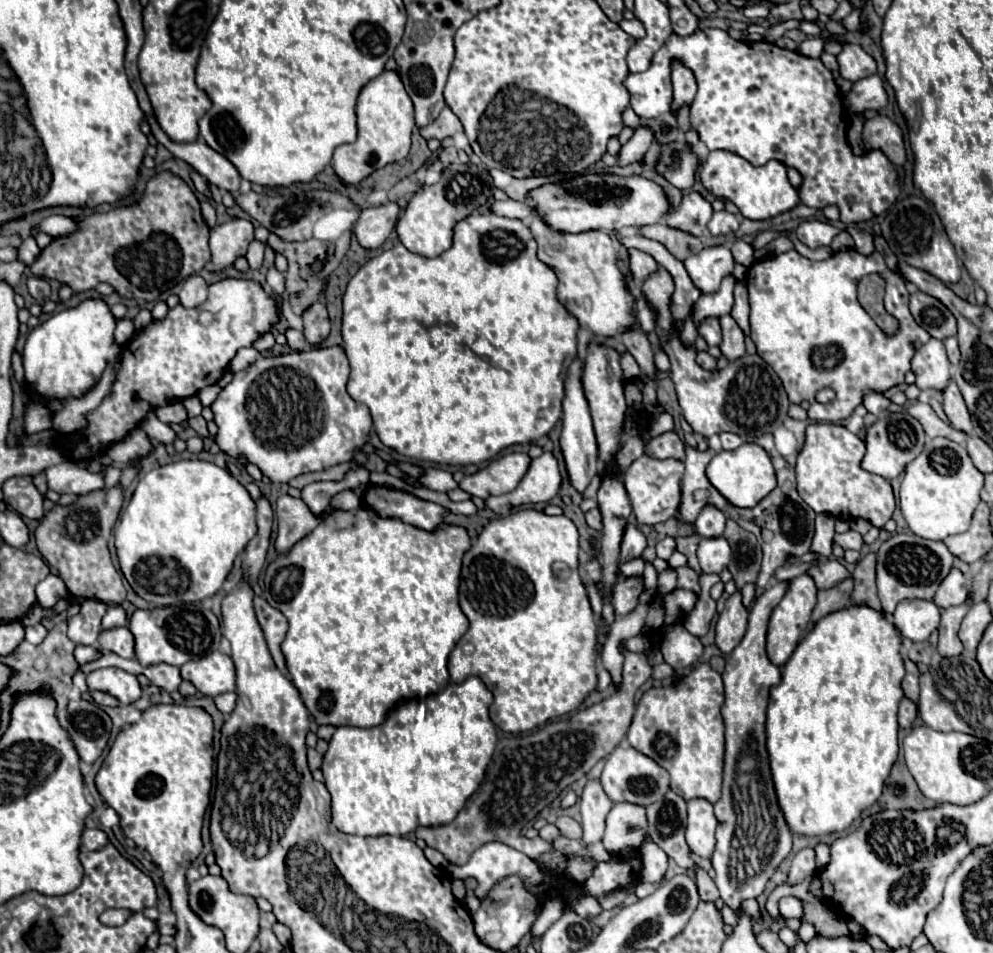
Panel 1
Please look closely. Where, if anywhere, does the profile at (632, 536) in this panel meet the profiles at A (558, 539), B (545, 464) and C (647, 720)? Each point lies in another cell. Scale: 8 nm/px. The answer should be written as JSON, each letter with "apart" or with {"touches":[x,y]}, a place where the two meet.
{"A":"apart","B":"apart","C":"apart"}

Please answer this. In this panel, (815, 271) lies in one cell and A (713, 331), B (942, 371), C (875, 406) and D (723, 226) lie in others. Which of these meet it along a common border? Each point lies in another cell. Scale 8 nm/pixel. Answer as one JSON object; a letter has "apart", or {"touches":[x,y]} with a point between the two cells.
{"A":"apart","B":{"touches":[916,352]},"C":{"touches":[870,393]},"D":"apart"}

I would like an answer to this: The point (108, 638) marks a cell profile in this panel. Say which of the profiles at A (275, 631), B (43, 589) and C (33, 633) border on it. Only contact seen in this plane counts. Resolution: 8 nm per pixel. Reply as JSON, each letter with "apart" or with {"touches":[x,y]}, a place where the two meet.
{"A":"apart","B":"apart","C":"apart"}

